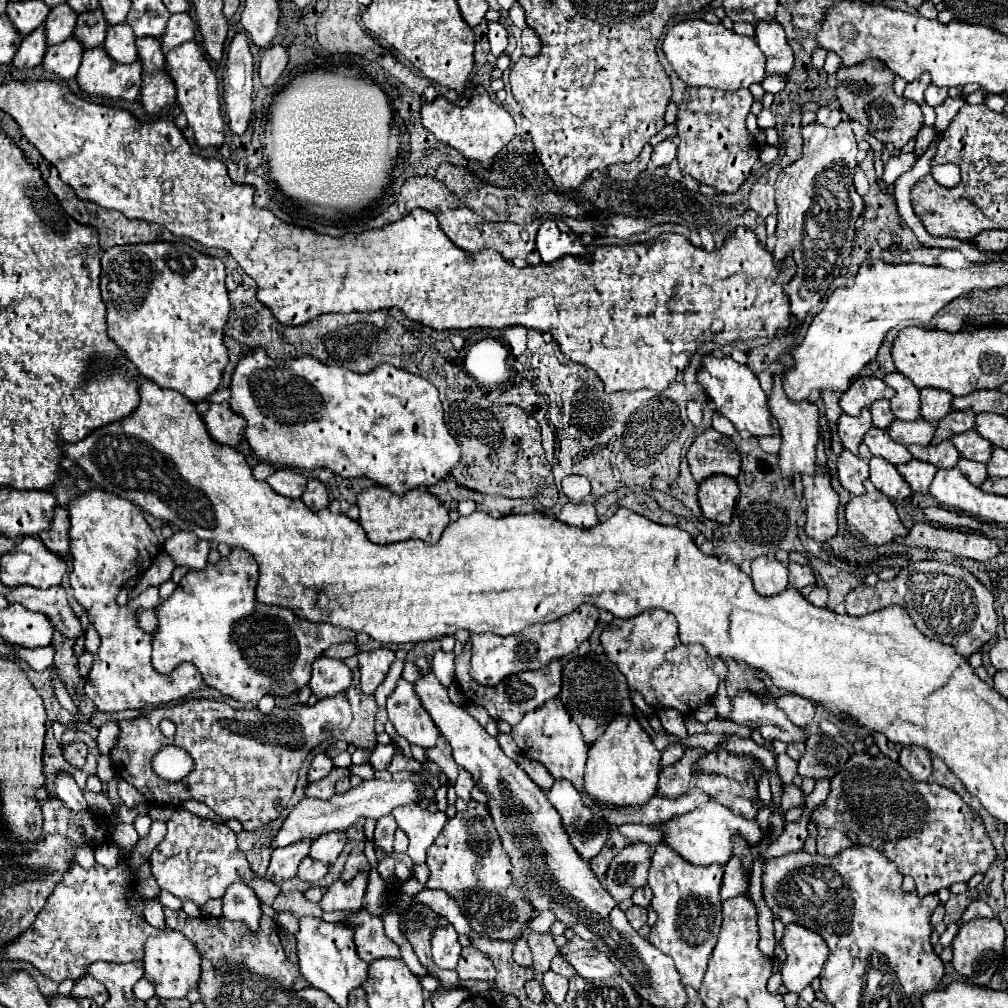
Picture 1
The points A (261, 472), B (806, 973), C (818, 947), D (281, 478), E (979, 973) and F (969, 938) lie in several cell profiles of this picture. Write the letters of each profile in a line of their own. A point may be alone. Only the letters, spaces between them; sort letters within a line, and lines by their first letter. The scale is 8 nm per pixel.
A
B C
D
E F

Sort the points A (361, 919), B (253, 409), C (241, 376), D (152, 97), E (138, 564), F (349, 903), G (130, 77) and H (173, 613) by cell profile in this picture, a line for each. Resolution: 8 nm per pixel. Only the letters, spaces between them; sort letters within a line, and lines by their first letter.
A
B C
D
E
F
G
H

